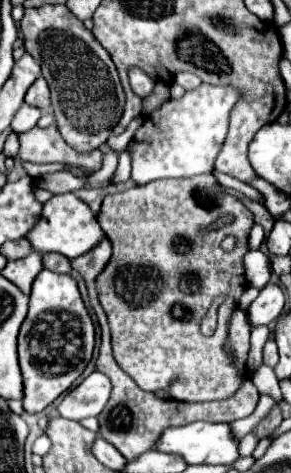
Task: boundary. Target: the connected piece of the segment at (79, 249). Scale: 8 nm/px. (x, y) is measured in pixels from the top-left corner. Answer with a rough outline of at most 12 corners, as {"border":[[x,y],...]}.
{"border":[[74,193],[44,203],[26,237],[74,259],[106,237]]}

